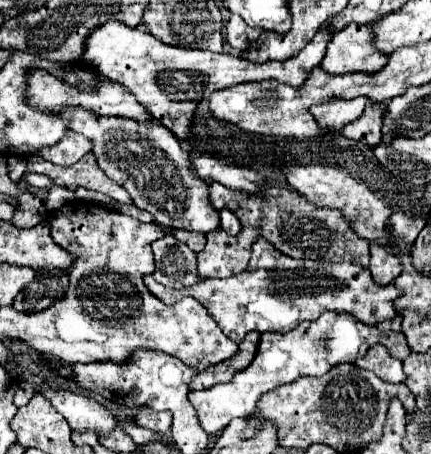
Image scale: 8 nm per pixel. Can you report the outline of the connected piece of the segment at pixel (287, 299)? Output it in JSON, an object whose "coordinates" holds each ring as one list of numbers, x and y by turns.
{"coordinates":[[263,237,251,245,249,267,239,275,229,279,203,279,201,283,183,289,163,287,153,279,153,275,145,275,145,285,167,305,187,295,197,299,215,319,221,331,235,343,241,343,249,331,287,333,301,321,317,319,323,311,351,313,361,323,377,325,397,317,393,301,403,295,395,283,385,287,377,285,369,269,365,269,361,263,319,263,311,259,291,259,281,251,275,251,275,247]]}

